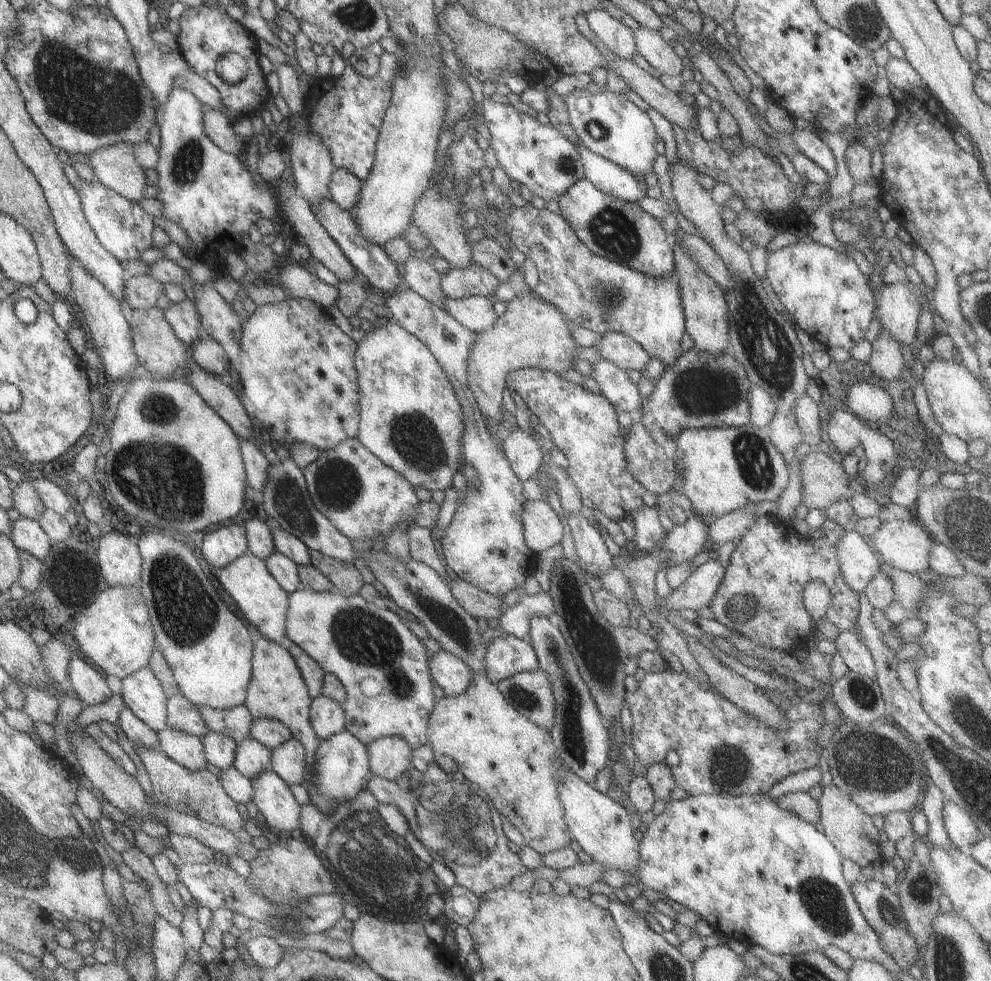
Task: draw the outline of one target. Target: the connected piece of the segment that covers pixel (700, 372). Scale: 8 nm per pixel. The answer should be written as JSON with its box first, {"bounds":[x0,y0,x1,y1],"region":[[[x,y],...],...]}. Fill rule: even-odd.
{"bounds":[641,348,751,440],"region":[[[691,348],[682,352],[673,365],[665,368],[656,380],[650,398],[642,400],[641,423],[652,436],[656,431],[660,435],[662,432],[663,436],[671,440],[676,440],[677,434],[686,429],[748,425],[751,417],[750,387],[748,375],[732,352],[726,350],[718,356],[712,356]]]}

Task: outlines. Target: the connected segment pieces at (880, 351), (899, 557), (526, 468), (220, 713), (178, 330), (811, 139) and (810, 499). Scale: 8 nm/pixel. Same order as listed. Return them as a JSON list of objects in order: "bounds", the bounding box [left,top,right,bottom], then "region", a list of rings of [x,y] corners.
[{"bounds":[868,331,904,381],"region":[[[880,331],[871,345],[868,364],[873,373],[886,381],[900,378],[904,367],[901,344],[886,331]]]},{"bounds":[870,518,934,575],"region":[[[915,518],[884,521],[870,537],[872,548],[882,556],[884,564],[915,575],[929,570],[934,540]]]},{"bounds":[503,428,544,480],"region":[[[518,428],[506,434],[503,451],[512,472],[521,480],[533,478],[538,468],[544,464],[544,455],[536,438]]]},{"bounds":[198,704,254,743],"region":[[[242,704],[229,709],[198,707],[198,710],[210,731],[225,734],[237,743],[250,737],[254,719],[246,705]]]},{"bounds":[163,297,204,348],"region":[[[186,297],[183,301],[172,303],[163,310],[166,322],[174,334],[188,348],[195,340],[204,335],[194,301]]]},{"bounds":[792,129,836,178],"region":[[[793,129],[792,138],[796,146],[798,146],[800,153],[810,158],[813,163],[821,166],[829,174],[830,178],[836,175],[834,154],[826,143],[820,140],[816,132]]]},{"bounds":[799,448,851,510],"region":[[[813,448],[808,455],[802,456],[799,471],[803,484],[801,502],[810,510],[828,508],[851,489],[849,474],[834,461],[833,454]]]}]

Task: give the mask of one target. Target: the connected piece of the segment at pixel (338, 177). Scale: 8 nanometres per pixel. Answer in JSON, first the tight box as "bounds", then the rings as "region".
{"bounds":[328,168,363,210],"region":[[[335,168],[328,183],[329,198],[344,210],[351,210],[359,200],[362,185],[363,181],[349,170]]]}

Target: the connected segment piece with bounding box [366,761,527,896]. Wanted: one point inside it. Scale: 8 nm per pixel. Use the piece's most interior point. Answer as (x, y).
(455, 821)

